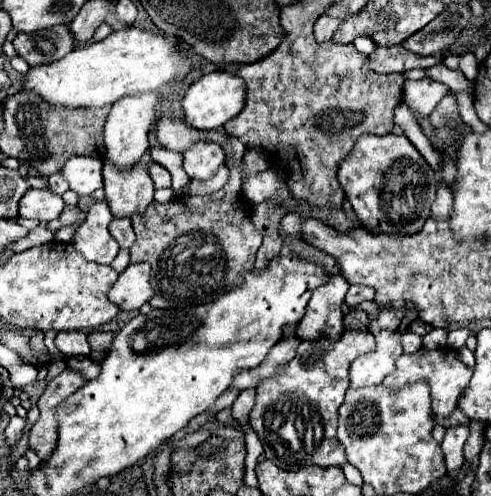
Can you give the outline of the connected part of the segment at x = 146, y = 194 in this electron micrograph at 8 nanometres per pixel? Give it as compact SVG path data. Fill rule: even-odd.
M145 152L131 170L115 170L115 166L105 160L105 198L115 216L131 216L135 212L143 212L154 200L155 189L149 176L151 164L153 158L149 152Z

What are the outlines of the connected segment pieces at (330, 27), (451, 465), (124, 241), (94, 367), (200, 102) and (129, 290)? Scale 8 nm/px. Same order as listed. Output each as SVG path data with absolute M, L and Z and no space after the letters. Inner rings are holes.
M319 16L317 22L315 22L315 32L313 32L315 40L317 40L317 42L327 42L327 40L331 40L331 36L333 36L333 32L337 30L339 22L341 22L339 18Z
M449 426L445 440L441 444L443 454L445 454L445 462L447 462L447 470L461 470L465 466L465 456L463 456L463 444L469 436L469 428L467 426Z
M113 218L111 224L109 224L109 232L119 242L121 248L131 248L133 242L135 242L135 232L131 228L129 218Z
M89 356L87 358L67 358L67 366L71 370L79 370L87 380L93 380L101 374L101 364L91 360Z
M215 70L211 74L205 74L201 80L193 82L181 102L185 122L195 130L217 130L227 120L235 118L243 110L243 106L245 106L245 82L239 76L227 74L223 70Z
M129 264L117 278L117 282L107 292L107 298L115 302L121 310L137 310L151 296L153 288L149 286L151 266L147 264Z

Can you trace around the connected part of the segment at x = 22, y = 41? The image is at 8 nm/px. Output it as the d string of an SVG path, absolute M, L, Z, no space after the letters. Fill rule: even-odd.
M67 26L39 30L35 34L17 34L13 46L21 58L31 66L51 64L75 48L75 40Z

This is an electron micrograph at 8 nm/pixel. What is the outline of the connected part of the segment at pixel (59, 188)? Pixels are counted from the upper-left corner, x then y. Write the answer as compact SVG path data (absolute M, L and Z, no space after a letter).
M57 172L57 174L53 174L53 176L49 176L49 178L47 178L47 182L49 182L49 190L51 190L53 194L59 194L59 196L61 196L61 194L65 194L65 192L67 192L67 188L69 188L69 186L67 186L67 182L61 178L61 174L59 174L59 172Z

